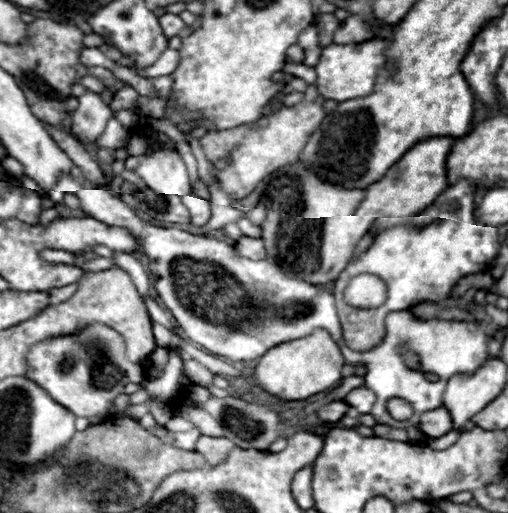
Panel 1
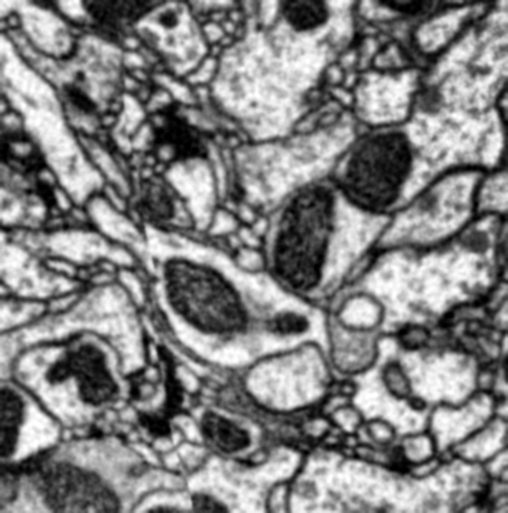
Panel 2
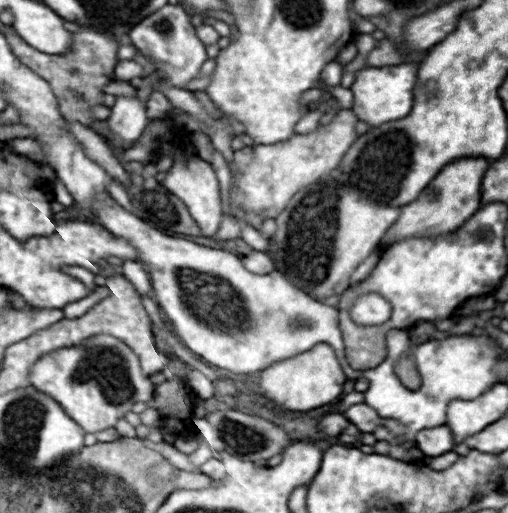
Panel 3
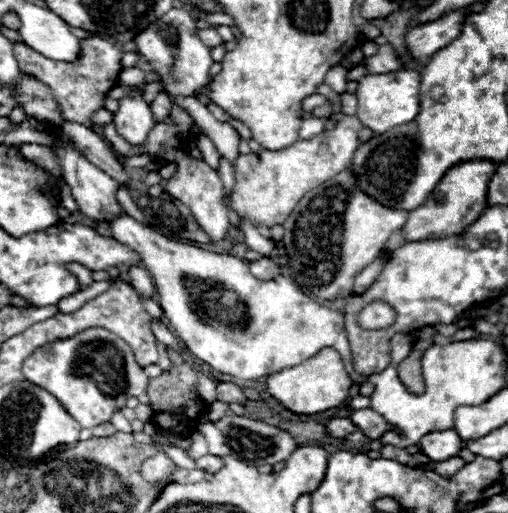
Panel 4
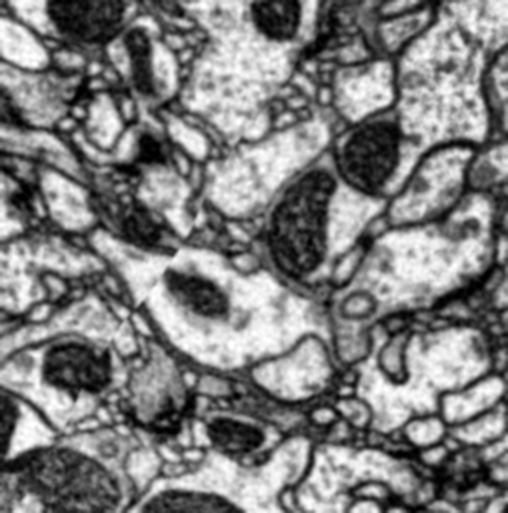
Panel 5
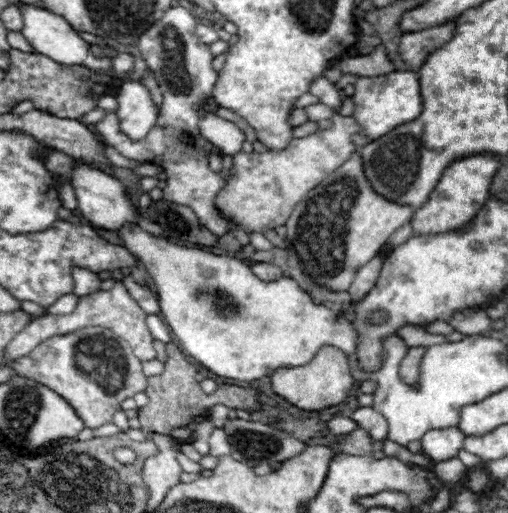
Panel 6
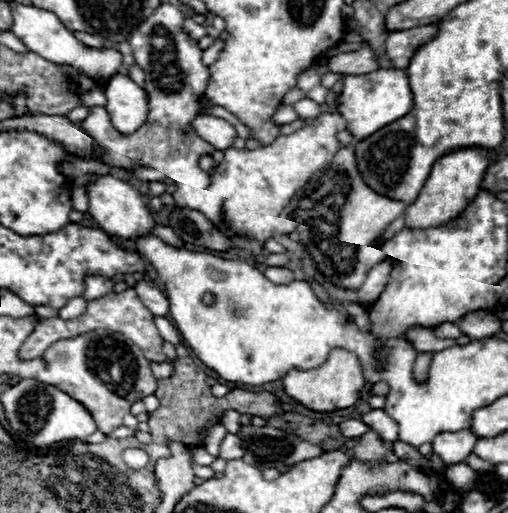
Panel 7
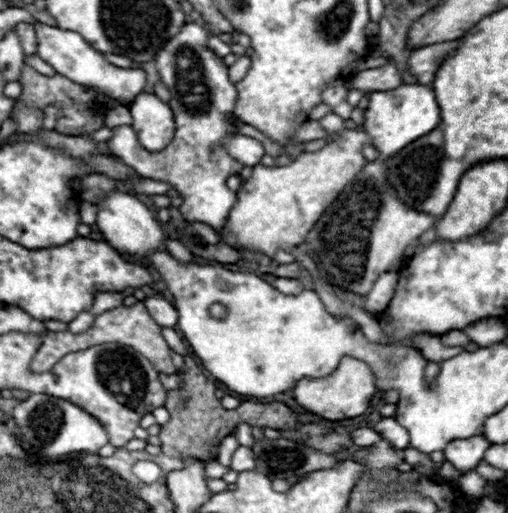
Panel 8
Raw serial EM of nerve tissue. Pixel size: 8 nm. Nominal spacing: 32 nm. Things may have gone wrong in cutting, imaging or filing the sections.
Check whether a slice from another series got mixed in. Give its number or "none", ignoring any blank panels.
none

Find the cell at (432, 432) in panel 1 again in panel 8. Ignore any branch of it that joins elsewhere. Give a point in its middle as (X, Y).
(465, 454)

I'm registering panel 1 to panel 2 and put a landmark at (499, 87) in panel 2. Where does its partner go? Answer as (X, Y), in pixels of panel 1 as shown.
(460, 52)

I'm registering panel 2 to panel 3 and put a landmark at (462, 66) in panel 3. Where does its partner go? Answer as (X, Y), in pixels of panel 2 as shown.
(464, 74)

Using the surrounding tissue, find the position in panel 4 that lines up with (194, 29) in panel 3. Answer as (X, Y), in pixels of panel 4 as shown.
(199, 34)

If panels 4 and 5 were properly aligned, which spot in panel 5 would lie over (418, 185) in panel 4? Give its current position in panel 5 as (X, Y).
(396, 173)

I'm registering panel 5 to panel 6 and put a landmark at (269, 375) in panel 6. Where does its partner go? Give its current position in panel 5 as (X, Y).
(251, 366)

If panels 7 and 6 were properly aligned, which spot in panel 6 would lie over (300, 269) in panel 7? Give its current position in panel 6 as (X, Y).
(289, 266)

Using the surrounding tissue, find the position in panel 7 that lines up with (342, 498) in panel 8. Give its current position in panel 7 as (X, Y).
(331, 488)

